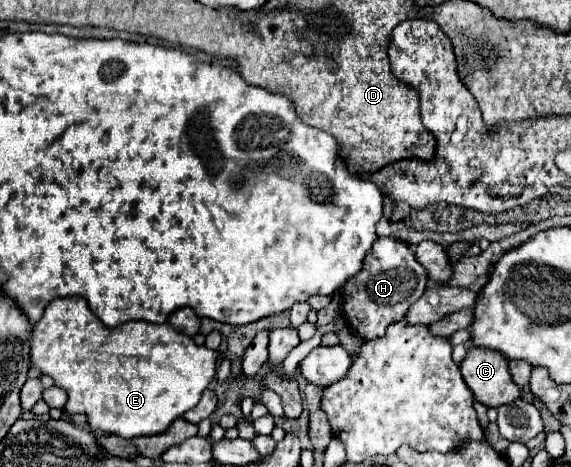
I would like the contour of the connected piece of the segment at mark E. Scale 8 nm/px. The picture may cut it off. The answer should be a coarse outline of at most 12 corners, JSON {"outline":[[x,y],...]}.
{"outline":[[53,299],[31,365],[69,415],[125,439],[163,433],[217,351],[169,323],[109,329]]}

